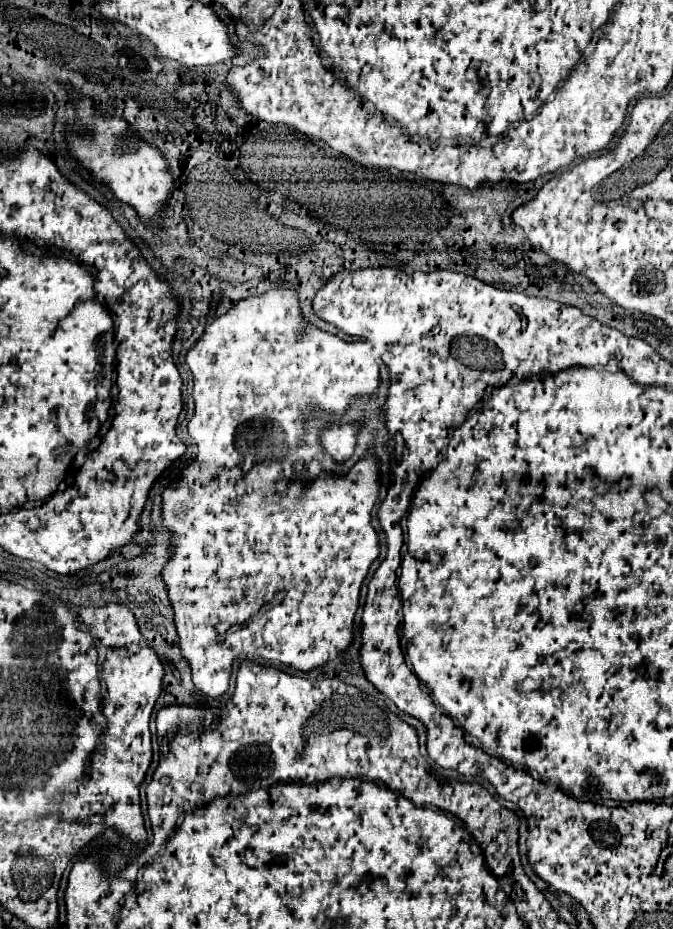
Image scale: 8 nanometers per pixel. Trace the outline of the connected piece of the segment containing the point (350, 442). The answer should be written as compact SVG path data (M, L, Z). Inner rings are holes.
M330 425L322 433L320 443L324 445L324 449L328 449L328 455L344 463L354 451L354 443L356 443L354 437L356 437L356 425Z

